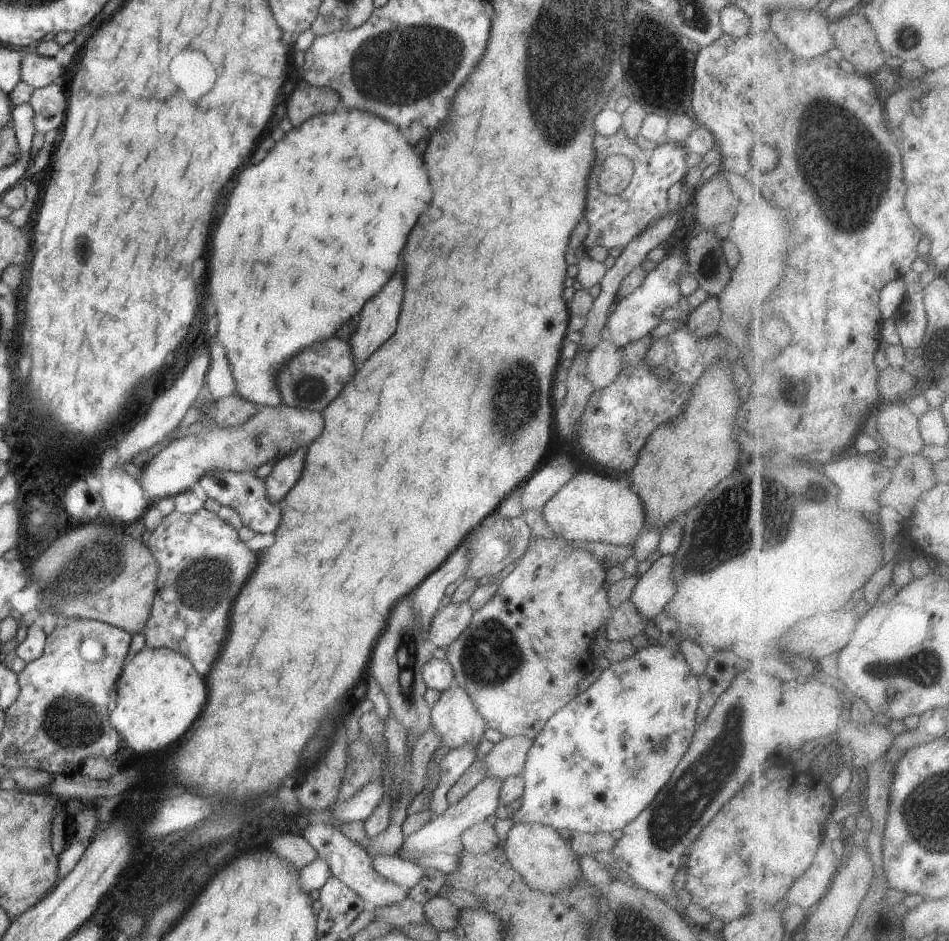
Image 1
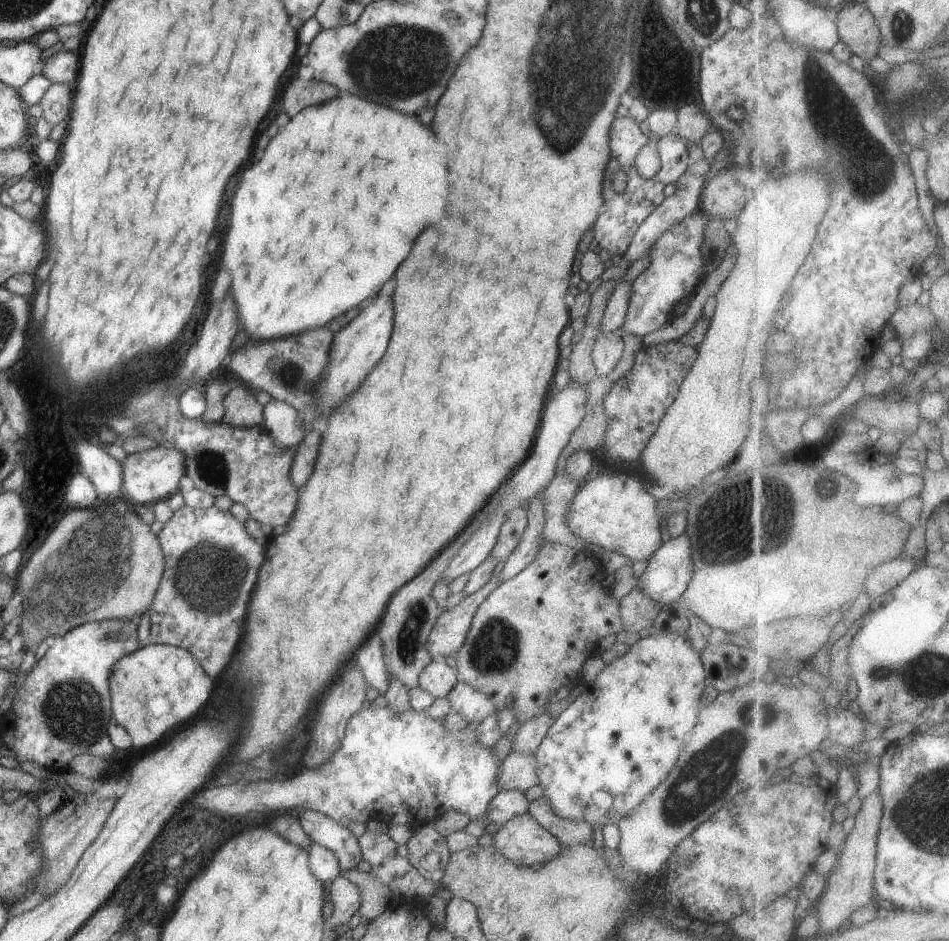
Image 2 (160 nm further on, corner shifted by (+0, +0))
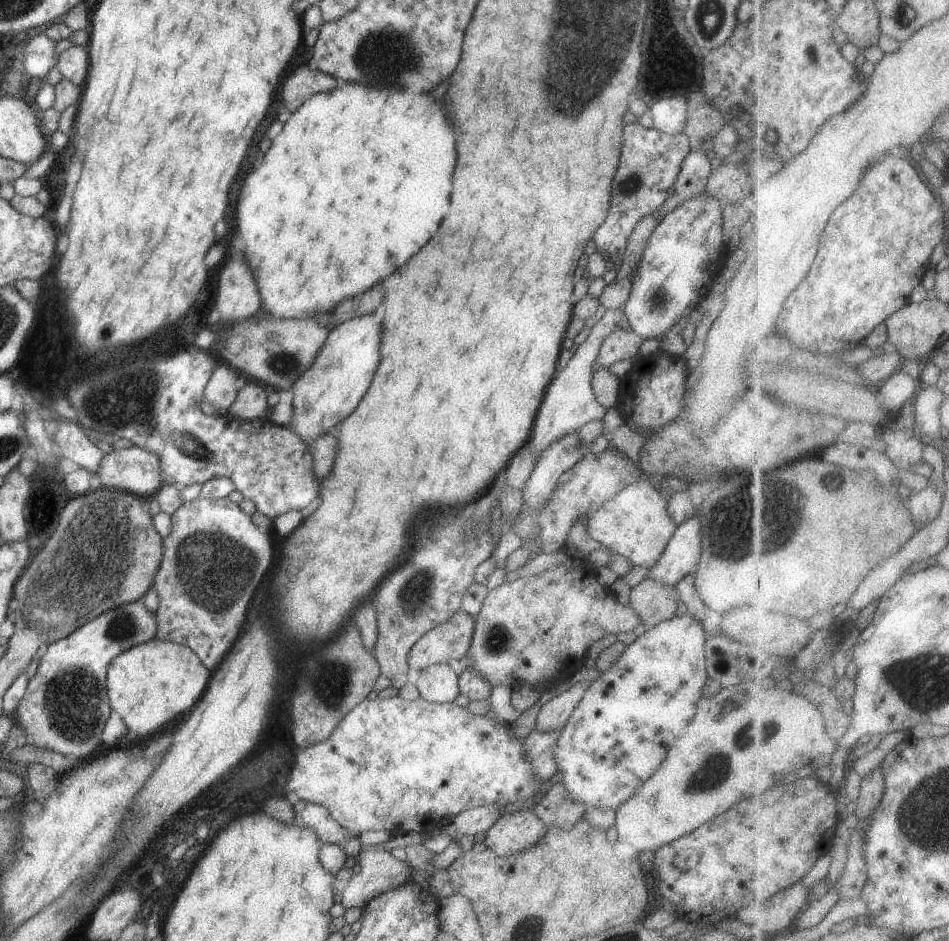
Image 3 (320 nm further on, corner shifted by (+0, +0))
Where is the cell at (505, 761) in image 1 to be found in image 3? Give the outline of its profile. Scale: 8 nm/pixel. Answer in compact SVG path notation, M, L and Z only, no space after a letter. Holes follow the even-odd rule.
M591 680L574 684L572 688L558 692L555 698L548 700L538 710L536 730L540 730L540 732L560 732L566 726L570 714L578 706L590 684Z

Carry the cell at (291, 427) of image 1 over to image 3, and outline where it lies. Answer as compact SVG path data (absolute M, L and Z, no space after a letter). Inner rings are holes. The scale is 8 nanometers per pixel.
M136 446L113 450L105 454L102 466L96 470L96 476L102 482L103 488L128 492L128 494L134 494L134 496L147 501L154 498L155 494L158 494L158 490L164 486L162 475L160 458L156 454L152 454L152 452L147 452Z

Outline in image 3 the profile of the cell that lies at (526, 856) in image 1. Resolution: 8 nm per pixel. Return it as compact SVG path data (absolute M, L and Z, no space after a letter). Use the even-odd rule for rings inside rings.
M532 808L510 809L486 832L484 844L500 857L524 852L538 844L548 832L548 826L534 814Z

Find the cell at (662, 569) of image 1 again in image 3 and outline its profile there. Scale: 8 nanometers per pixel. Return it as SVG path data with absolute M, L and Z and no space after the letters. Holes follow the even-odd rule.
M696 514L692 520L677 526L648 576L656 582L662 582L664 586L676 586L684 577L694 574L694 568L702 555L700 546Z

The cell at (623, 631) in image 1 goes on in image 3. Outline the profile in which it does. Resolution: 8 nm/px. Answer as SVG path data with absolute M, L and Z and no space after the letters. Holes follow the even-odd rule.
M649 576L630 588L630 608L640 616L646 628L675 617L679 603L680 593L675 586L664 586Z

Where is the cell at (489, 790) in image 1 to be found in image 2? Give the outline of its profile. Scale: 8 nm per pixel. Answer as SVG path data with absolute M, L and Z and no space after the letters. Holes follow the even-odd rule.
M510 752L501 764L497 781L503 790L516 789L523 793L539 784L534 753L527 755Z

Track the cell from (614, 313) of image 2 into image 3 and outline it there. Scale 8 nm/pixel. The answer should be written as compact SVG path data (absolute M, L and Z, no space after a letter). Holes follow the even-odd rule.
M622 308L606 309L604 316L590 330L590 336L586 338L582 345L578 346L574 357L562 372L556 374L546 388L529 438L537 457L544 454L546 448L552 446L552 442L556 442L560 438L566 438L570 434L578 433L579 429L588 422L604 419L607 410L596 401L591 386L594 362L597 360L602 342L617 329L622 313Z

